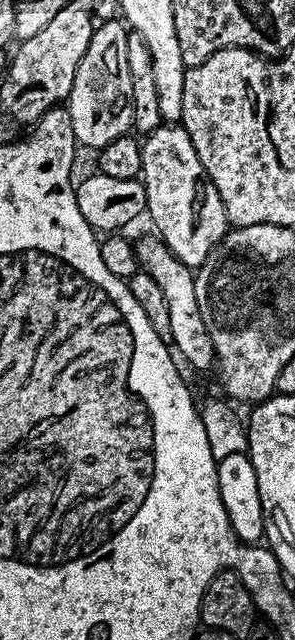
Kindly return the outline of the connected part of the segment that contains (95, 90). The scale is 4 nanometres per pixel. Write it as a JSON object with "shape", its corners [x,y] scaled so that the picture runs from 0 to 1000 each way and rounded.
{"shape":[[[407,28],[369,30],[308,58],[308,70],[295,70],[295,83],[281,83],[281,95],[268,95],[268,114],[254,114],[254,133],[241,133],[241,145],[227,166],[241,177],[241,198],[254,202],[254,219],[288,230],[339,233],[376,220],[441,209],[451,197],[451,153],[444,152],[444,108],[431,102],[431,64],[441,50]]]}

